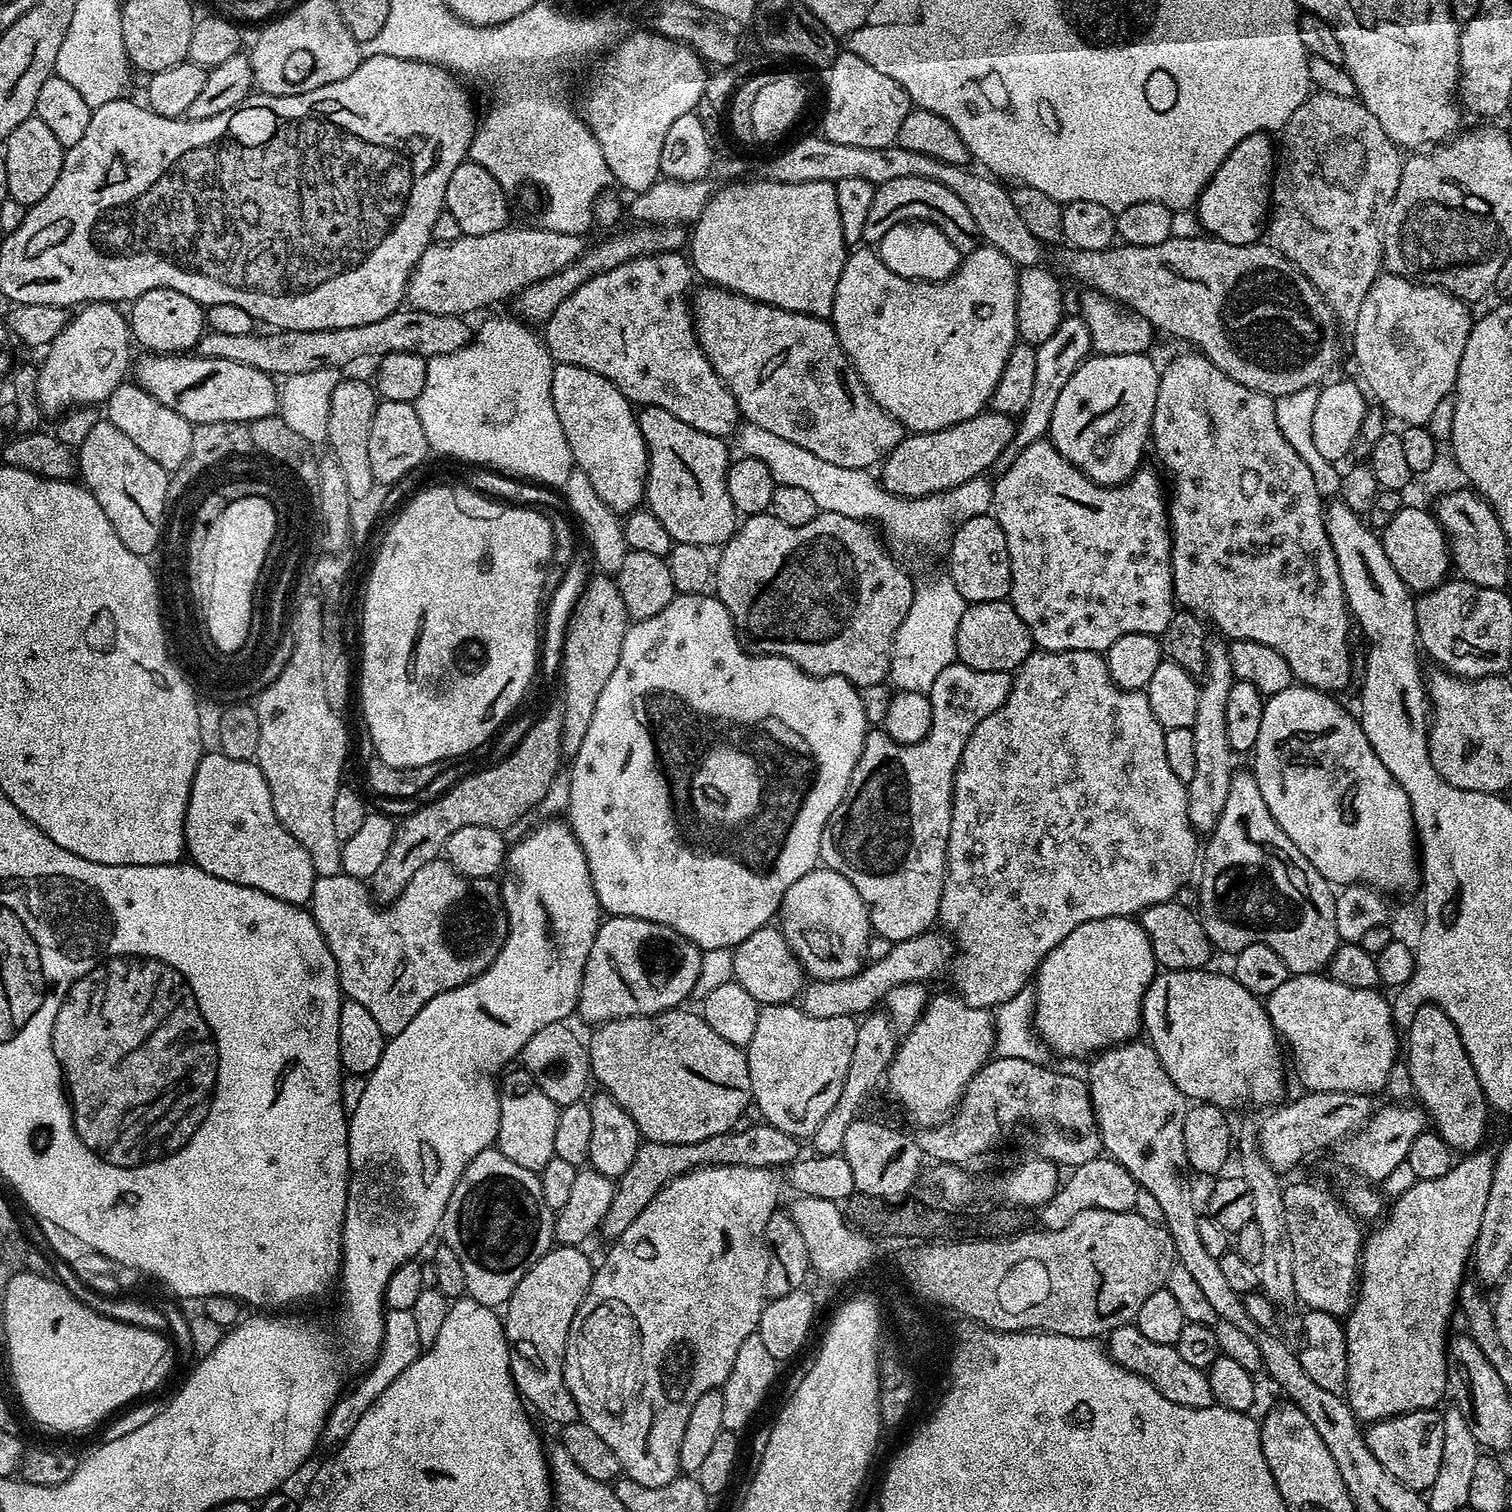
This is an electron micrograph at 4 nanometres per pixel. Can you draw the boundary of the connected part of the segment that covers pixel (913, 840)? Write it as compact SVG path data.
M954 662L934 678L930 693L932 725L930 734L917 744L894 742L883 730L869 731L858 766L850 774L850 786L838 802L838 810L830 814L822 830L820 860L823 867L832 868L858 890L868 907L872 931L877 937L895 942L909 940L929 931L937 923L940 899L944 889L944 871L948 869L948 839L952 817L952 787L970 734L1006 698L1012 689L1011 672L987 672Z

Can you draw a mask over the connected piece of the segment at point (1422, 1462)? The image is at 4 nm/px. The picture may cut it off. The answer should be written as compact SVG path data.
M1423 1408L1417 1412L1404 1412L1401 1416L1392 1416L1388 1420L1378 1420L1367 1425L1364 1432L1364 1440L1370 1446L1374 1458L1398 1478L1406 1486L1410 1486L1415 1492L1424 1494L1430 1486L1434 1486L1434 1478L1438 1478L1438 1466L1442 1466L1442 1446L1446 1439L1446 1426L1444 1417L1439 1411Z

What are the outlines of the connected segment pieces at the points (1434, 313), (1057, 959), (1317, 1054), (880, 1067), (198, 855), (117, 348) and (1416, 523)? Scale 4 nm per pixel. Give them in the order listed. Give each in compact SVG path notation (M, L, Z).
M1381 274L1370 286L1370 290L1366 294L1366 298L1362 302L1362 310L1358 310L1358 318L1354 325L1356 333L1352 336L1352 352L1356 355L1356 364L1360 367L1359 379L1366 385L1367 391L1376 395L1375 403L1383 408L1389 417L1394 421L1401 420L1401 425L1410 424L1427 425L1428 419L1434 414L1438 402L1442 402L1442 398L1452 396L1456 387L1456 375L1458 374L1458 366L1462 362L1462 350L1466 350L1466 338L1470 338L1470 330L1474 323L1474 316L1468 313L1469 305L1465 301L1459 300L1457 296L1452 296L1449 292L1442 288L1437 288L1430 284L1421 284L1406 279L1404 276L1393 276L1391 274Z
M1115 916L1082 922L1078 930L1070 930L1070 934L1066 934L1066 938L1058 942L1058 946L1054 946L1054 950L1050 950L1040 963L1040 971L1034 977L1035 1031L1041 1041L1060 1056L1091 1057L1103 1052L1105 1048L1131 1041L1135 1037L1132 1035L1141 1031L1144 995L1157 975L1158 965L1154 950L1139 919Z
M1313 974L1310 976L1293 976L1289 975L1286 982L1282 982L1282 986L1278 986L1278 990L1274 990L1274 994L1266 997L1266 1007L1268 1009L1268 1017L1273 1026L1276 1027L1276 1035L1286 1045L1287 1051L1290 1053L1290 1064L1296 1067L1296 1076L1305 1085L1303 1086L1309 1092L1353 1092L1354 1094L1362 1094L1363 1096L1372 1096L1376 1092L1383 1093L1388 1087L1388 1079L1390 1078L1390 1070L1398 1063L1396 1051L1401 1051L1402 1040L1396 1037L1396 1024L1392 1021L1392 1008L1388 1005L1386 997L1376 988L1355 988L1354 986L1346 986L1342 982L1334 982L1332 977L1327 974Z
M873 1010L857 1023L854 1050L850 1057L850 1070L846 1070L846 1082L842 1086L842 1094L834 1110L826 1114L826 1118L822 1120L822 1126L818 1126L818 1130L810 1138L810 1144L816 1147L813 1149L819 1155L835 1156L843 1153L846 1130L850 1122L854 1122L861 1115L860 1107L867 1102L868 1094L875 1090L876 1083L879 1080L881 1083L885 1079L888 1065L896 1056L898 1047L896 1031L898 1031L897 1025L884 1010Z
M213 750L209 756L208 753L201 755L192 779L184 819L184 847L191 863L206 870L206 874L214 874L214 878L262 890L287 904L304 906L311 901L317 878L314 862L310 862L310 854L302 850L298 838L278 822L278 814L274 814L274 802L270 798L270 786L266 786L260 765L253 761L230 758L219 750Z
M93 302L83 305L76 317L67 321L64 329L48 344L44 353L44 361L38 364L36 402L41 413L49 412L52 418L59 417L70 408L77 406L100 406L114 394L117 386L125 383L130 372L130 356L128 360L128 344L130 345L130 329L127 315L119 312L112 302Z
M1400 508L1398 514L1394 514L1390 526L1379 533L1379 538L1382 550L1386 550L1386 558L1390 558L1390 566L1398 570L1398 578L1402 578L1402 582L1413 593L1429 592L1449 579L1449 539L1443 526L1428 508Z

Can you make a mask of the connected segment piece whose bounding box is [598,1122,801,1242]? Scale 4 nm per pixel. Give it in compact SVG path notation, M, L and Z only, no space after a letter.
M757 1122L749 1128L714 1134L714 1138L706 1138L702 1142L686 1142L671 1144L670 1142L654 1142L649 1140L641 1143L638 1154L634 1154L634 1162L615 1181L614 1202L606 1210L606 1218L602 1218L598 1232L608 1242L619 1239L620 1235L646 1210L646 1206L674 1178L696 1168L710 1166L746 1166L747 1168L783 1169L801 1155L801 1141L797 1137L778 1130L772 1124Z

